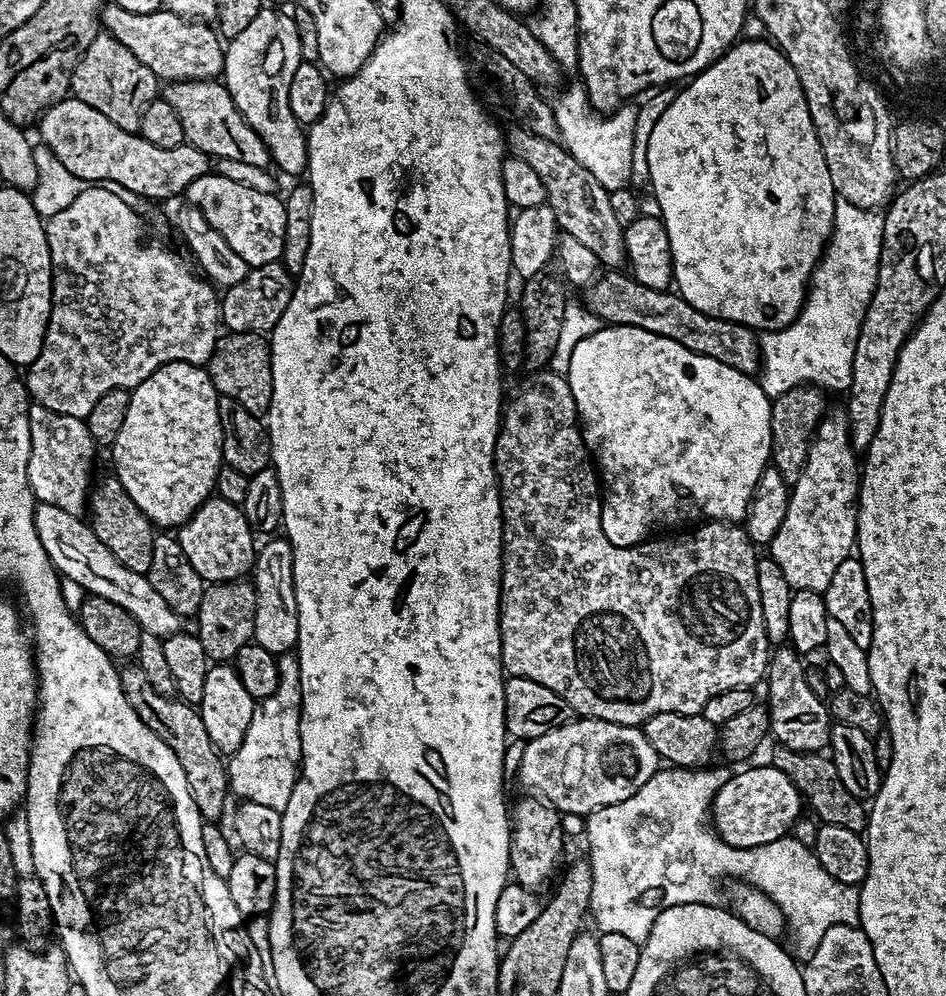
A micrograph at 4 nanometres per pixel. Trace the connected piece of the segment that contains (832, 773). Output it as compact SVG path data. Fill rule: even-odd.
M779 746L773 747L771 767L782 770L790 782L800 791L803 803L813 808L815 819L820 824L846 826L846 830L863 833L868 826L868 808L850 790L846 790L838 770L834 770L831 755L824 752L799 752Z

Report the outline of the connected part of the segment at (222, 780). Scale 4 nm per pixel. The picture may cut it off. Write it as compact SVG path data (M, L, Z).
M132 662L124 667L118 673L126 702L130 702L130 706L134 706L134 714L138 714L138 718L142 718L142 722L146 722L146 726L150 726L150 730L154 730L154 734L174 750L174 758L178 758L182 771L186 773L186 786L190 786L194 806L198 806L201 817L208 822L219 821L230 801L228 765L214 742L210 742L210 734L206 734L206 725L202 723L199 711L179 698L158 694L158 690L150 686L146 674L142 674L139 664Z

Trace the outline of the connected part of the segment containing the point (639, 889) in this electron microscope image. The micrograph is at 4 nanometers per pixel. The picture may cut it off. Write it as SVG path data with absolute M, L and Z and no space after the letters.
M721 765L714 769L712 766L699 769L661 767L650 778L650 782L630 794L630 798L588 813L586 856L592 861L594 874L591 919L596 919L600 932L623 934L625 938L641 945L650 934L650 926L654 926L659 909L679 904L716 904L716 883L723 876L736 876L732 878L739 878L759 892L765 892L776 903L778 910L782 910L787 935L792 935L791 951L797 961L806 962L814 954L818 942L822 942L822 934L826 934L830 926L859 925L859 887L838 882L838 878L830 878L830 874L822 870L822 862L818 862L815 851L802 846L802 842L792 839L791 835L753 848L735 848L726 843L709 827L713 799L732 775L731 769L726 768L727 765Z

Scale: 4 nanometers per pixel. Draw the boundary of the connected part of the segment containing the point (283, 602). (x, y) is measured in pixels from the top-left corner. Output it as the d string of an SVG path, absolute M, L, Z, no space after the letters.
M268 538L265 544L261 543L259 545L256 554L256 563L252 566L252 571L250 573L251 579L256 585L256 609L254 610L254 634L252 635L253 641L258 646L262 646L266 650L277 654L287 653L289 650L295 649L296 643L298 642L298 602L294 598L294 562L292 561L292 547L290 542L286 538L279 538L280 540L272 540L276 538Z

